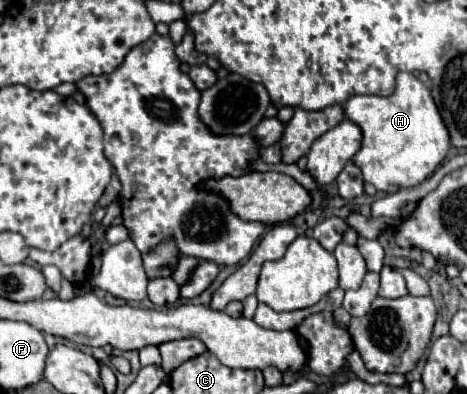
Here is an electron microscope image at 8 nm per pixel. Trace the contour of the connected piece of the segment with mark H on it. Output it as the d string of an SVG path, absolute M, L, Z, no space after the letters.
M409 72L397 74L397 90L389 98L385 98L385 96L353 96L343 104L343 112L345 112L345 118L351 120L353 124L357 124L363 132L363 146L355 154L353 162L361 168L363 180L373 184L381 192L389 192L389 186L409 188L409 186L421 184L425 178L429 178L437 170L437 166L443 162L443 158L449 152L449 146L451 146L449 132L439 116L439 110L431 98L431 92L421 80L417 80Z

